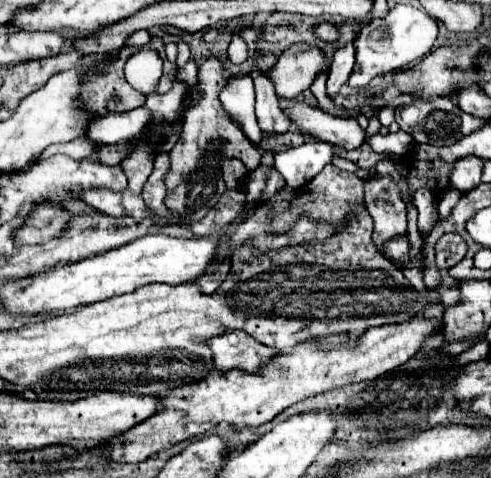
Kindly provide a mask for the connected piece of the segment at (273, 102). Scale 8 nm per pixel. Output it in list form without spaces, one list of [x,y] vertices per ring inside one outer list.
[[[254,68],[250,72],[256,88],[256,118],[266,134],[276,134],[276,132],[288,132],[292,124],[282,116],[282,108],[274,90],[272,80],[266,76],[266,72]]]

